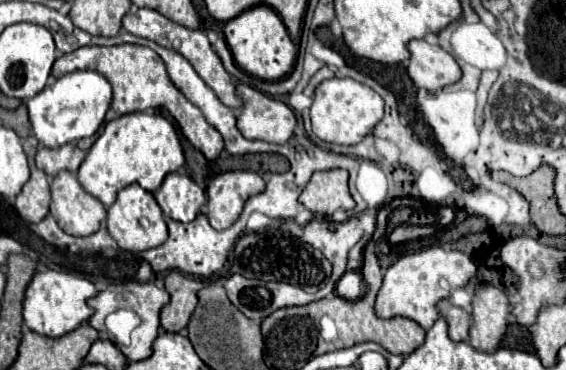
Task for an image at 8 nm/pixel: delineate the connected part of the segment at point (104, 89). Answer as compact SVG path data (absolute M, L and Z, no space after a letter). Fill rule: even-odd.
M72 71L50 81L28 101L32 133L46 147L60 147L84 137L92 137L102 125L112 103L112 85L98 71Z

